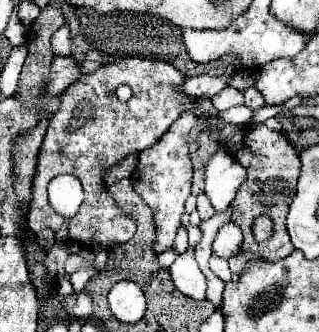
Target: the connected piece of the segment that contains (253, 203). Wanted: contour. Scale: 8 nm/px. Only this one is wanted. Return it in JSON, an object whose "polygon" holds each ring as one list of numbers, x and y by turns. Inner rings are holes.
{"polygon":[[266,125,244,127,230,143,222,143,222,145,226,145,228,153,236,153,236,161,248,169,248,179,238,189,232,205,232,221,240,225,244,233,244,243,240,253,230,259,230,271,242,273,246,263,254,259,278,261,288,257,294,251,294,245,290,243,290,235,286,231,286,215,288,215,290,201,294,199,298,173,300,173,300,159,296,155,296,149,288,145,288,141,282,135,268,129],[258,215,268,215,274,221,274,235,264,243,258,243,252,235,252,223]]}

